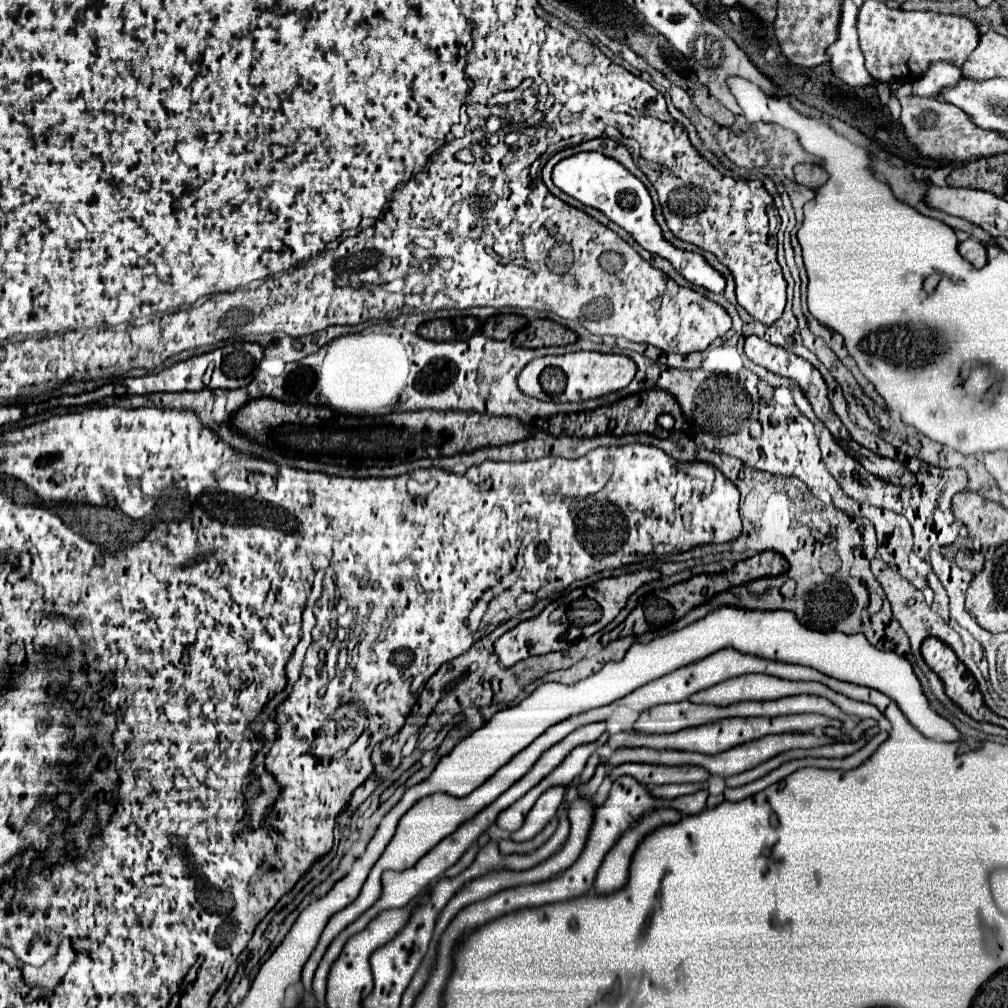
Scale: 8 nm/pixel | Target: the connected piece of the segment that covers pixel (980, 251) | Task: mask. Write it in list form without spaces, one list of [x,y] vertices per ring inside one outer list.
[[[964,240],[958,244],[958,252],[962,258],[966,258],[974,268],[982,268],[986,264],[986,246],[978,240]]]

